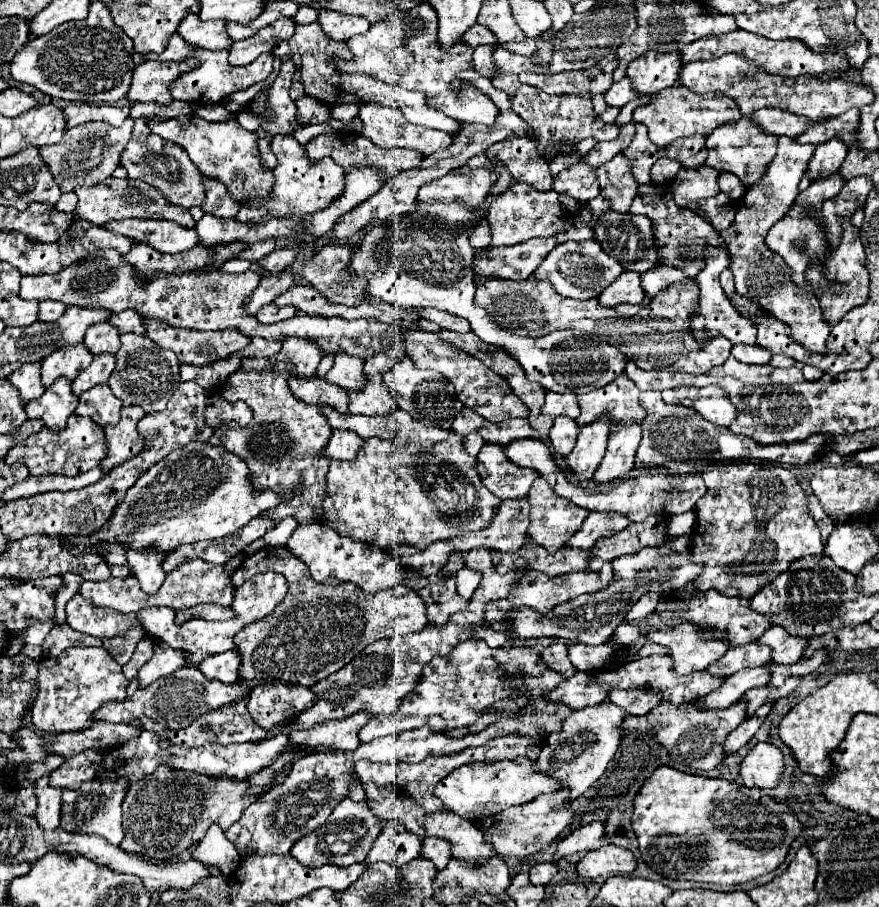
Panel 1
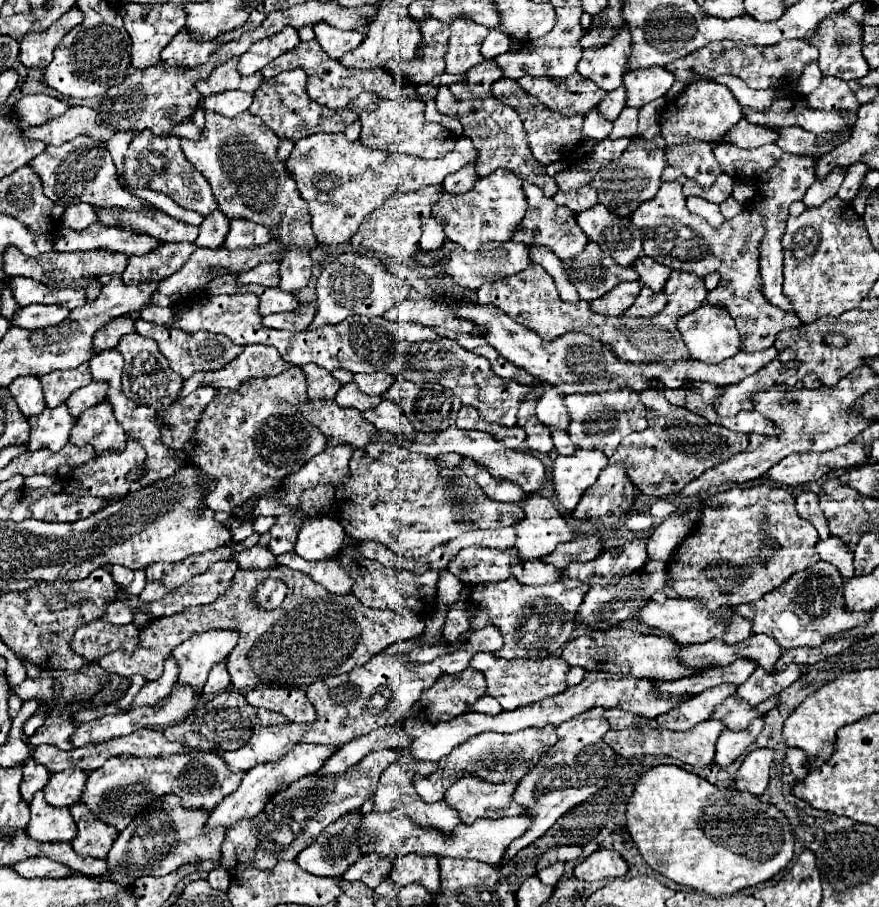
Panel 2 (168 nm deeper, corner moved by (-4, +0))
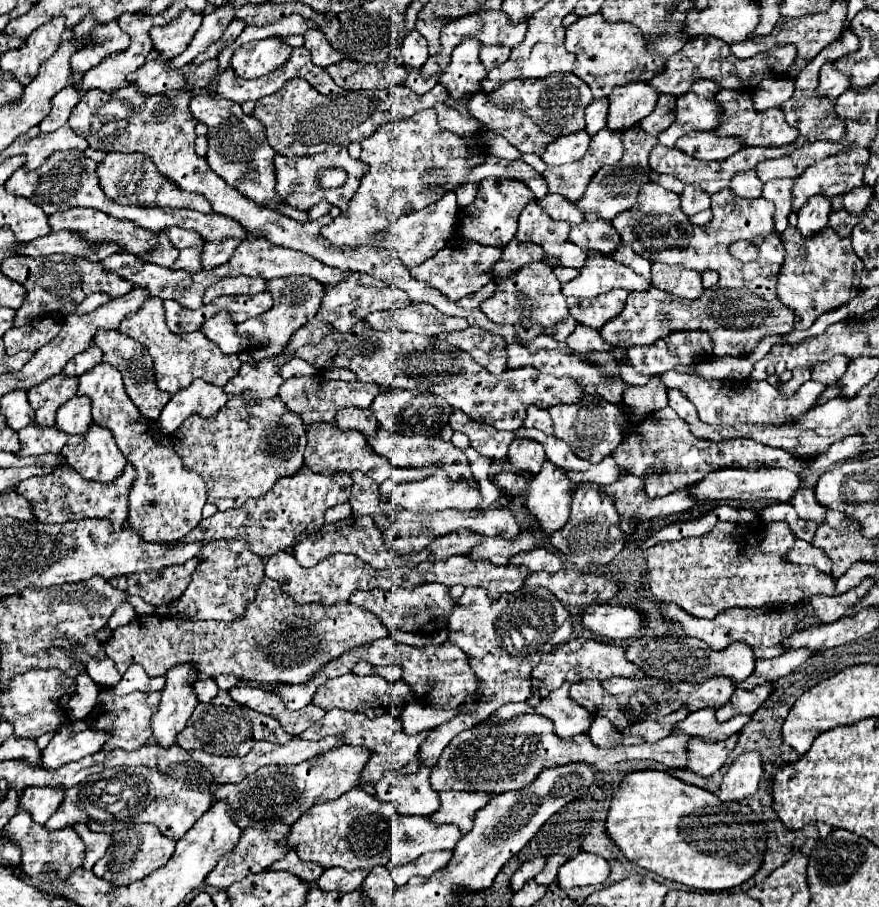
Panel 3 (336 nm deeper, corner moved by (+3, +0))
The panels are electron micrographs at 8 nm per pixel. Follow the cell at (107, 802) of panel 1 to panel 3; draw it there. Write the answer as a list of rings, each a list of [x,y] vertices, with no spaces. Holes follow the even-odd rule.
[[[77,823],[73,829],[77,831],[77,835],[85,843],[85,861],[83,861],[83,867],[91,869],[105,855],[107,847],[111,843],[111,835],[107,835],[107,833],[93,833],[89,827],[85,827],[85,823]]]

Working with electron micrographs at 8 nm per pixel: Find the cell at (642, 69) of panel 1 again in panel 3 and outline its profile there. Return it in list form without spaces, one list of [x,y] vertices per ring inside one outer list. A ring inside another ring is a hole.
[[[633,81],[615,87],[609,95],[611,105],[607,115],[607,127],[611,131],[623,131],[633,127],[655,109],[657,97],[657,89],[651,87],[647,81]]]

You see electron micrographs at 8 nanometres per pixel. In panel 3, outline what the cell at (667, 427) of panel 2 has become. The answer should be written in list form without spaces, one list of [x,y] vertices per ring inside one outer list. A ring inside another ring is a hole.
[[[663,407],[657,413],[645,417],[643,423],[635,425],[635,433],[627,433],[623,443],[611,453],[613,461],[621,471],[637,475],[645,481],[645,493],[649,497],[669,495],[677,489],[697,483],[697,479],[705,479],[709,471],[719,467],[787,467],[791,471],[801,471],[801,461],[787,455],[783,449],[767,447],[757,443],[755,439],[727,439],[727,441],[709,441],[693,437],[689,427],[671,407]],[[655,463],[663,463],[665,471],[653,475],[649,469]]]

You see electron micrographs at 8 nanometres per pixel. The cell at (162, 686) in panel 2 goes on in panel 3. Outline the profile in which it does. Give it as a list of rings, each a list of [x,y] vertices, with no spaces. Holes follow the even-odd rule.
[[[101,691],[97,705],[85,717],[85,721],[95,729],[111,731],[111,739],[105,743],[105,749],[121,747],[125,751],[133,751],[133,749],[145,745],[153,733],[151,731],[151,715],[153,715],[153,711],[157,711],[159,697],[161,697],[161,691],[157,691],[157,693],[133,691],[123,697],[111,697],[111,695],[107,695],[107,691]]]

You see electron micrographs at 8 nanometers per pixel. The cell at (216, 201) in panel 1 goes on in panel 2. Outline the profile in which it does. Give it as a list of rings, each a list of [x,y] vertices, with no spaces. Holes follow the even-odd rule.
[[[214,211],[208,217],[204,217],[202,225],[200,225],[200,235],[194,241],[196,247],[208,247],[208,249],[216,249],[222,247],[224,243],[224,235],[228,233],[230,221],[222,211]]]

